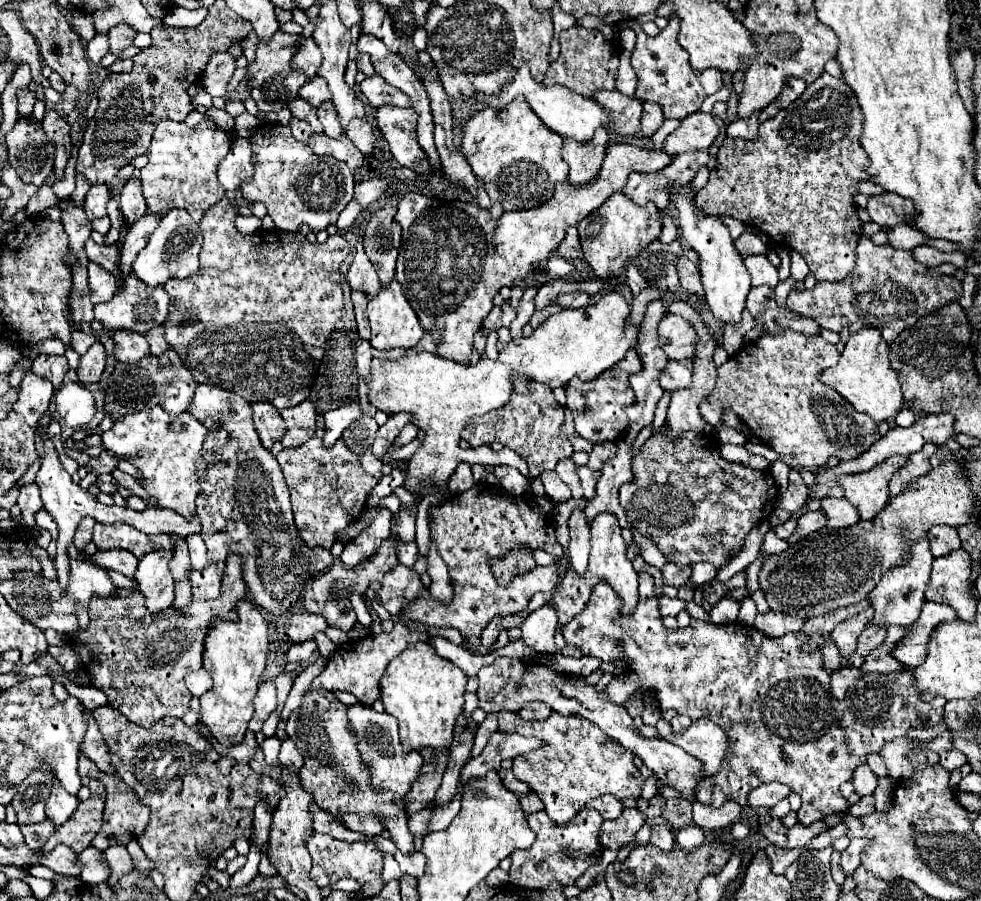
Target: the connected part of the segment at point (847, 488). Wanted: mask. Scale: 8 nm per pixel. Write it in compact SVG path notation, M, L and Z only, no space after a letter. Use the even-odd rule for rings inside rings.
M895 455L869 471L843 475L839 479L845 499L855 505L861 519L873 519L889 503L889 479L905 465L905 461L905 455Z

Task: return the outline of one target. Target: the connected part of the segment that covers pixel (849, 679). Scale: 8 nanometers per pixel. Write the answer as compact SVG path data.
M853 653L851 655L851 667L841 667L839 671L835 671L831 675L831 691L833 691L833 697L835 699L843 699L847 689L853 685L855 679L861 677L861 665L863 665L863 657Z

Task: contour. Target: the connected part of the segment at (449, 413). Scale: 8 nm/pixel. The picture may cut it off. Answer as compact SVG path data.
M611 291L611 293L607 293L605 297L601 297L597 303L593 303L593 305L587 305L587 307L581 307L581 309L565 309L565 311L561 311L561 313L555 313L555 315L551 315L547 321L543 321L533 333L531 333L531 337L521 337L521 341L519 343L507 343L507 345L503 345L501 347L501 351L499 351L499 359L497 361L493 361L493 359L489 359L489 357L485 357L485 355L481 355L481 359L475 363L475 365L469 365L469 367L465 367L465 365L459 365L459 363L455 363L455 361L449 361L449 359L443 359L443 357L439 357L439 355L433 355L433 353L425 353L425 351L407 351L405 353L405 357L401 357L401 359L395 359L395 361L389 361L389 359L373 359L373 363L371 363L371 379L367 381L367 385L369 385L369 403L373 405L373 407L377 407L379 411L383 411L383 413L387 413L387 415L395 415L395 413L401 413L401 411L405 411L405 413L411 413L411 423L417 427L417 429L421 429L423 431L423 435L425 435L425 439L423 439L423 445L421 445L421 451L425 451L425 453L433 453L435 451L435 455L415 455L413 457L413 461L409 461L409 467L407 467L407 477L405 477L405 489L407 491L413 491L413 489L417 489L417 485L429 485L429 487L433 487L433 485L443 485L443 483L447 483L447 479L453 475L453 471L457 469L457 466L461 462L466 462L470 465L480 464L480 465L498 465L499 463L499 453L501 451L494 451L487 446L481 446L481 448L469 448L462 449L459 446L459 442L461 440L461 431L463 427L465 427L467 423L467 419L471 419L473 415L485 415L485 413L489 413L491 409L501 409L501 405L505 405L505 401L509 401L509 395L511 395L511 389L513 389L513 385L511 385L511 375L515 373L515 375L525 375L525 377L529 377L529 381L533 379L533 381L539 381L539 383L545 383L545 385L549 385L551 389L555 389L555 387L563 387L571 377L575 377L575 375L579 375L583 381L589 381L589 379L595 379L601 371L605 371L605 369L609 369L609 365L615 365L617 361L621 361L621 359L625 359L625 355L627 355L627 351L629 349L633 349L633 347L637 347L637 337L639 337L639 327L635 327L635 325L625 325L625 321L627 321L627 317L629 317L629 303L625 301L625 297L621 295L621 293L615 293L615 291Z

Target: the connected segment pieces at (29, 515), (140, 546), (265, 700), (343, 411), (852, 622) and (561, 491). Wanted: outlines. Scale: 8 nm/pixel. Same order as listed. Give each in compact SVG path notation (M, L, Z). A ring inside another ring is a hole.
M29 483L29 485L19 489L17 505L21 507L21 525L35 531L35 513L43 509L41 493L39 493L35 483Z
M97 523L93 541L99 545L99 549L127 549L137 559L153 549L173 549L169 535L145 535L127 523Z
M261 683L259 691L253 699L255 705L255 715L249 721L249 731L259 733L263 727L263 721L269 717L269 713L275 709L277 705L277 695L275 695L275 683Z
M347 403L347 405L341 405L339 409L333 409L333 411L327 411L323 415L323 429L325 429L325 435L323 435L323 445L325 447L331 447L339 437L341 433L361 415L359 411L359 403Z
M867 607L865 611L857 613L855 617L845 619L843 623L839 623L833 629L833 641L835 641L835 645L839 647L839 651L843 655L841 665L847 665L849 655L857 649L857 637L865 629L865 625L871 621L871 617L873 617L873 607Z
M545 471L541 473L541 479L543 479L543 485L545 485L545 493L551 501L557 501L557 503L563 503L567 499L571 499L571 491L569 487L559 479L559 475L555 471Z

